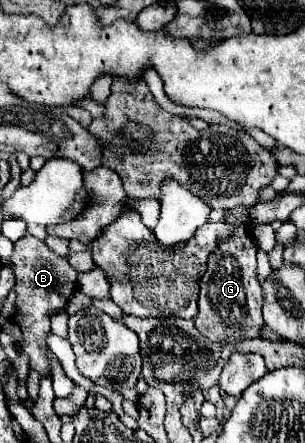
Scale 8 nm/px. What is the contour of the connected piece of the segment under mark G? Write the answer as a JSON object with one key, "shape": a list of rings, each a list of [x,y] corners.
{"shape":[[[234,207],[228,211],[226,223],[234,225],[234,233],[228,239],[218,241],[218,247],[210,253],[208,269],[200,281],[198,315],[194,323],[198,331],[216,343],[236,343],[242,339],[252,339],[260,335],[262,321],[262,289],[256,273],[256,243],[252,231],[244,225],[250,207]]]}

